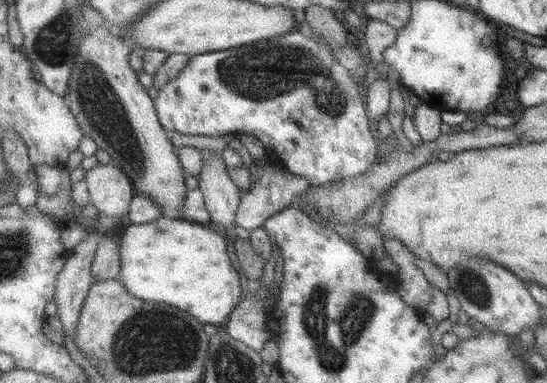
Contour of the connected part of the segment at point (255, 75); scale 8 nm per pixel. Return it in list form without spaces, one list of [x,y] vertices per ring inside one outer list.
[[[292,29],[281,35],[272,38],[251,42],[226,50],[206,52],[195,55],[190,60],[190,64],[181,70],[181,73],[169,81],[166,86],[161,88],[160,94],[155,98],[155,105],[162,123],[162,126],[170,132],[181,132],[190,136],[221,136],[226,133],[245,133],[255,136],[264,146],[266,156],[278,158],[286,170],[292,174],[303,176],[310,185],[324,184],[331,180],[353,177],[362,174],[367,166],[375,159],[378,154],[376,138],[372,136],[368,127],[368,117],[364,106],[364,96],[362,96],[361,85],[356,82],[343,66],[340,66],[332,54],[333,50],[322,41],[304,36],[298,29]]]

